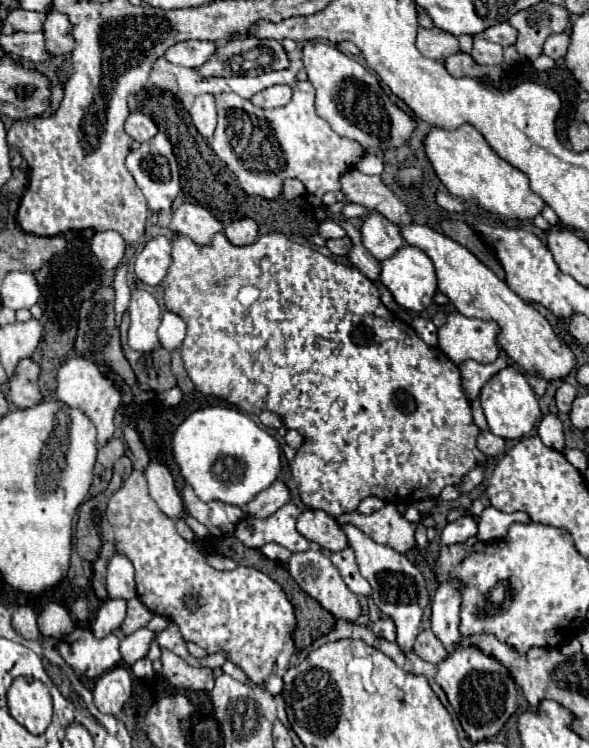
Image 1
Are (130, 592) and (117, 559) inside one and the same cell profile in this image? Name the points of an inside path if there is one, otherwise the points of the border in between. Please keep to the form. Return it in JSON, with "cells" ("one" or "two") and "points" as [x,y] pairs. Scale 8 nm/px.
{"cells":"one","points":[[125,590]]}

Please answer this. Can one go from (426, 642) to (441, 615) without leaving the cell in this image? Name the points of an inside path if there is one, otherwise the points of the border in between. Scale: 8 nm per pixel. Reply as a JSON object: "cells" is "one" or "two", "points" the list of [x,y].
{"cells":"two","points":[[429,627],[436,635],[436,638],[451,653]]}

